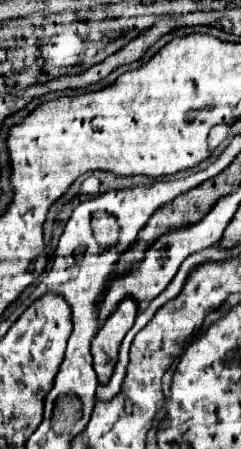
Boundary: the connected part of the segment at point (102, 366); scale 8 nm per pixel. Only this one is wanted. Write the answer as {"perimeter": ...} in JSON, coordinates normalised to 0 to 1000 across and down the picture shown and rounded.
{"perimeter":[[[515,666],[382,759],[390,822],[423,857],[440,857],[473,831],[506,751],[556,724],[556,706],[564,706],[564,675],[548,666]]]}

